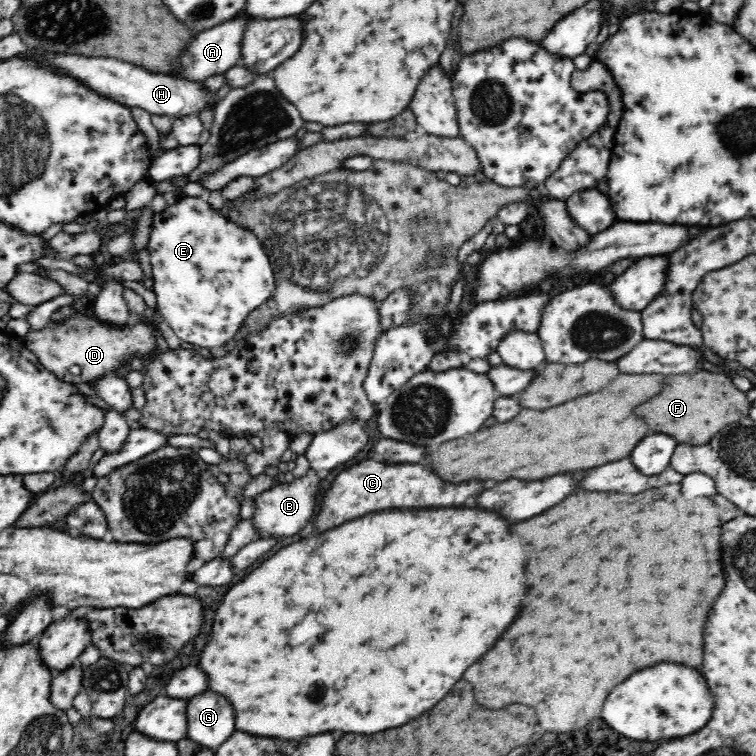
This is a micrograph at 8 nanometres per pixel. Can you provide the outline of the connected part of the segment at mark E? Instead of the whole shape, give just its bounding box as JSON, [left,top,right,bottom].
[146,196,276,350]

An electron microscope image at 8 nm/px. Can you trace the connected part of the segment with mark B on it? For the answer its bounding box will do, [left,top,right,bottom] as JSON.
[252,468,323,536]

